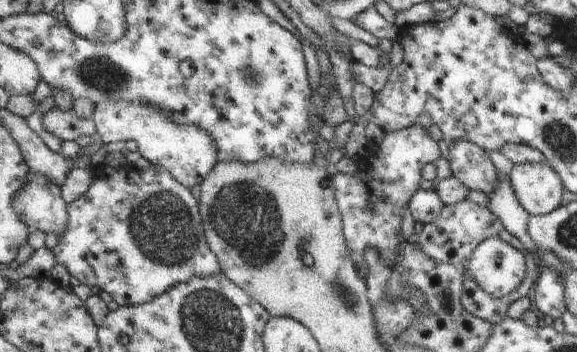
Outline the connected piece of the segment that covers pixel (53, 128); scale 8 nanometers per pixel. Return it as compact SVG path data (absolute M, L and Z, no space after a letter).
M55 106L44 114L42 123L44 129L55 135L62 143L74 141L80 135L89 135L92 139L98 136L93 120L81 118L74 109L63 110Z

